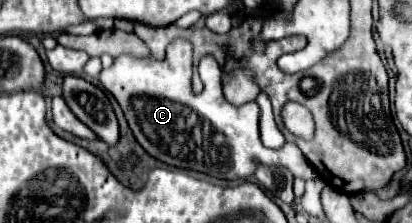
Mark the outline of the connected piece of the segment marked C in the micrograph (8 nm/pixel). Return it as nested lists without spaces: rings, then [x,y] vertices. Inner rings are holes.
[[[119,55],[119,57],[115,57],[115,61],[109,69],[103,69],[99,73],[101,85],[117,99],[137,143],[151,157],[155,157],[171,167],[191,169],[191,171],[199,171],[199,173],[205,173],[205,175],[211,175],[217,179],[229,179],[229,181],[251,177],[257,167],[255,159],[263,165],[283,165],[295,177],[303,177],[303,179],[315,177],[313,167],[309,165],[309,161],[305,159],[301,149],[297,149],[295,143],[285,143],[281,149],[269,149],[261,143],[261,135],[259,135],[261,109],[257,103],[245,103],[241,107],[231,105],[223,97],[221,79],[219,79],[219,91],[201,91],[199,95],[195,95],[191,91],[191,73],[189,75],[177,73],[175,69],[171,69],[171,61],[173,59],[169,59],[169,57],[159,61],[155,57],[137,59],[135,55]]]

